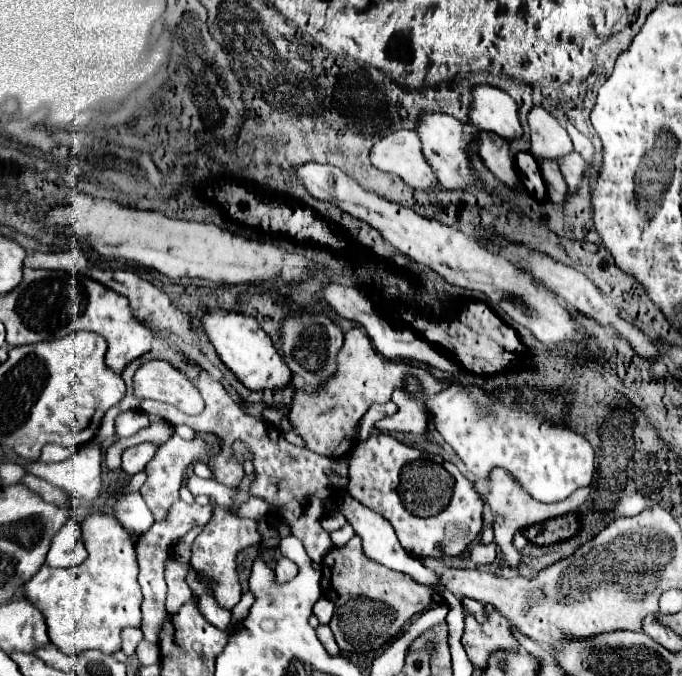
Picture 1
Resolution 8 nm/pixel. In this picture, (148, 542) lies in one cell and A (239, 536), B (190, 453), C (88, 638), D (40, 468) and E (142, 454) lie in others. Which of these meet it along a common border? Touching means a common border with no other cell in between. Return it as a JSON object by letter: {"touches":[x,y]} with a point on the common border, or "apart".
{"A":{"touches":[210,517]},"B":{"touches":[168,511]},"C":{"touches":[139,585]},"D":"apart","E":"apart"}

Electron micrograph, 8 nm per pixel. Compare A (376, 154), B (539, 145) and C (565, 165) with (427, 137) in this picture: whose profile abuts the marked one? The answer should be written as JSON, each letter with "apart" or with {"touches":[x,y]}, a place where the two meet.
{"A":{"touches":[424,156]},"B":"apart","C":"apart"}

